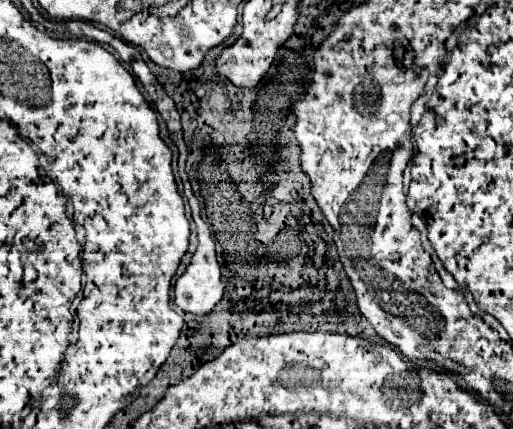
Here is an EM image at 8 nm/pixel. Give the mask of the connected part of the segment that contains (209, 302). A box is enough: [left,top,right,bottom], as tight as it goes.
[175,148,223,315]

